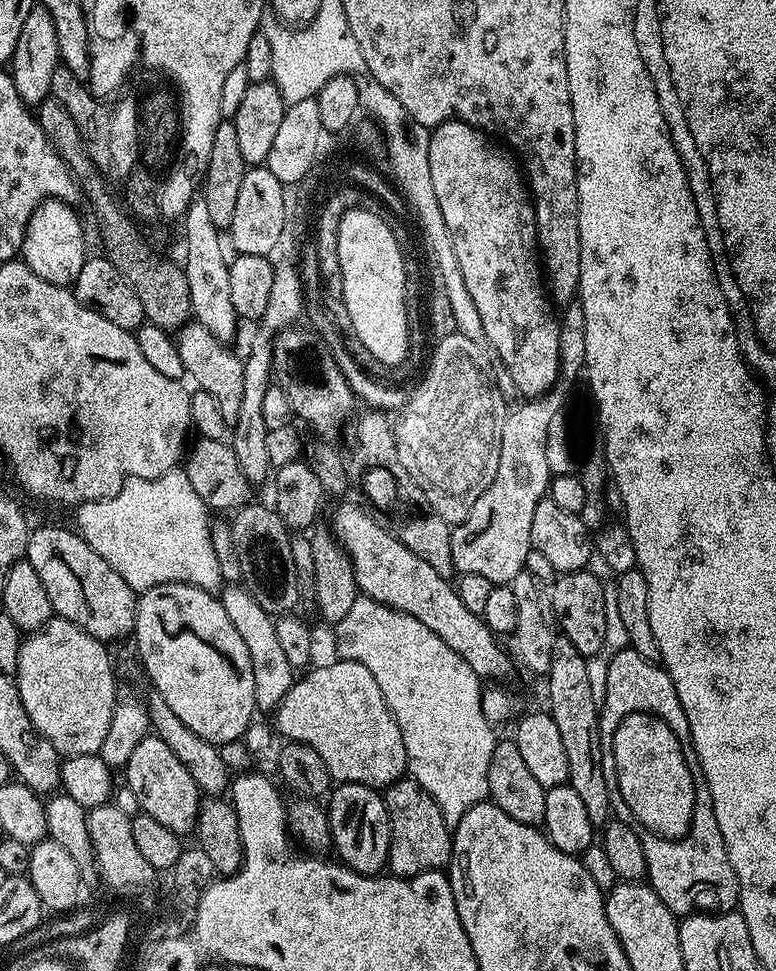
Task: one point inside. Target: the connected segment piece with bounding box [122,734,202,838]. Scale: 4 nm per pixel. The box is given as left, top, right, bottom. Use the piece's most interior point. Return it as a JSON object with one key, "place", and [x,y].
{"place":[163,787]}

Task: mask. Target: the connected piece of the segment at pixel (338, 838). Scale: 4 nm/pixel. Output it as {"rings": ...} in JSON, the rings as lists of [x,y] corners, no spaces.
{"rings":[[[337,783],[327,800],[328,828],[332,831],[331,847],[336,848],[335,855],[347,868],[361,872],[363,876],[383,873],[388,863],[392,837],[388,807],[384,805],[383,795],[370,786]]]}

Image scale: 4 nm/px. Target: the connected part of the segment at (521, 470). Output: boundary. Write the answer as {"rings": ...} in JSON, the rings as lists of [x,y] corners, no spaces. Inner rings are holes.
{"rings":[[[579,299],[563,305],[559,313],[558,354],[560,355],[560,378],[552,385],[551,392],[525,399],[509,411],[502,426],[502,454],[498,462],[498,474],[494,482],[474,502],[474,510],[466,514],[460,524],[452,528],[453,566],[460,574],[482,574],[490,578],[493,586],[511,585],[519,572],[525,571],[526,554],[533,551],[532,527],[534,510],[538,502],[550,492],[553,477],[550,466],[546,466],[546,442],[550,426],[565,407],[564,395],[572,388],[576,375],[581,375],[586,362],[586,314]]]}

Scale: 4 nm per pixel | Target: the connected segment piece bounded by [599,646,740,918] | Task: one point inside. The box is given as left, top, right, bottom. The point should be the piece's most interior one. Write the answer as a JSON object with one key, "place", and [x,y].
{"place":[694,877]}

